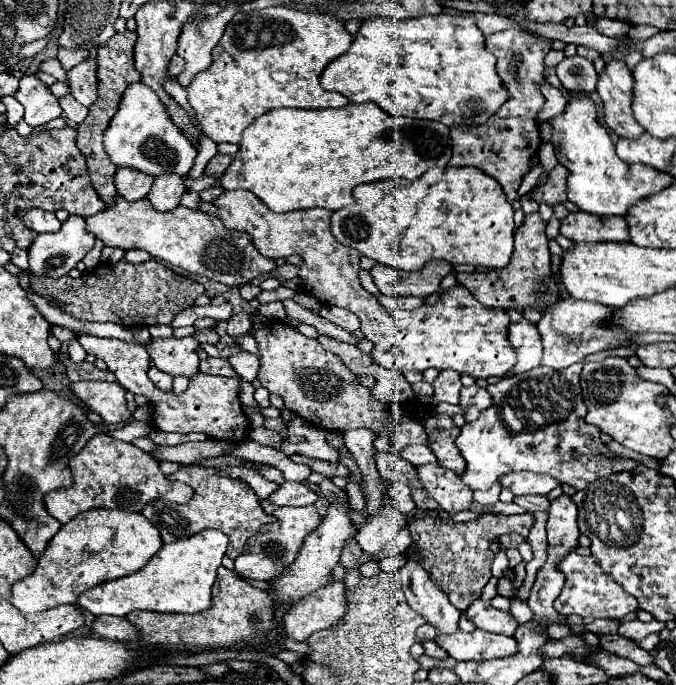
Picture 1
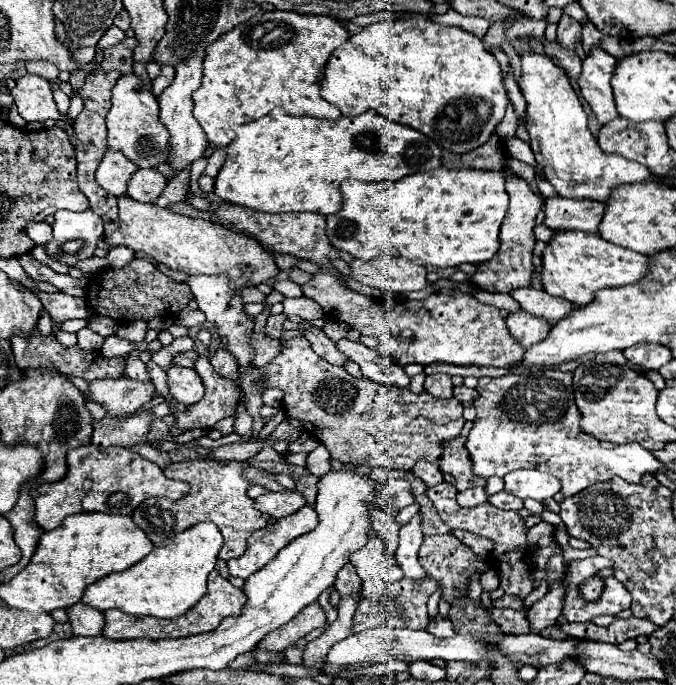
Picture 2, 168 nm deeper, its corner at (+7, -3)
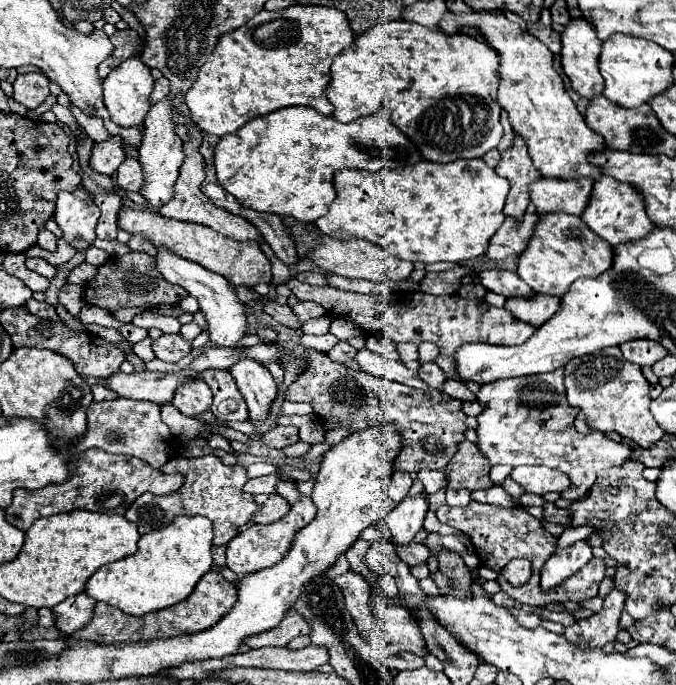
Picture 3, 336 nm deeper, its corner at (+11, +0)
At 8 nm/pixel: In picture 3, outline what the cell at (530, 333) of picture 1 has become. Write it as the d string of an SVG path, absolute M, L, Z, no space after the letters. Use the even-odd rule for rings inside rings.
M534 293L532 297L508 297L504 305L516 319L522 319L534 327L546 323L560 307L560 297Z

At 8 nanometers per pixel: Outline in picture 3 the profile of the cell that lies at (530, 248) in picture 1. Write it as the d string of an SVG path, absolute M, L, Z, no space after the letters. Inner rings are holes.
M520 135L514 137L514 143L510 149L500 153L500 161L494 167L494 171L500 177L510 181L510 193L506 197L504 213L520 221L530 203L528 185L540 177L538 169L532 165L532 159L528 157L526 141Z

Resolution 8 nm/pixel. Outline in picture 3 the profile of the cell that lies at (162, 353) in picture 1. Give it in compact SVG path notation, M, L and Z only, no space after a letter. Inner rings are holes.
M192 381L192 385L182 385L172 399L172 405L180 409L186 417L200 417L202 413L210 411L212 405L212 391L208 385L200 381Z

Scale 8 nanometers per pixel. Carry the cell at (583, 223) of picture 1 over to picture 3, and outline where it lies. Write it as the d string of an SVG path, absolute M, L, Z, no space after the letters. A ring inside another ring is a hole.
M540 177L530 185L530 201L536 205L538 213L564 211L570 215L580 215L590 199L594 179L550 179Z

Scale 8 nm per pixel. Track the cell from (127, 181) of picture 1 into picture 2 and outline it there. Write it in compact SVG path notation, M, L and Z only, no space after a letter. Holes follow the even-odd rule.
M106 152L104 160L98 166L96 182L112 196L124 196L132 172L136 170L136 164L132 164L126 156L120 156L120 152Z

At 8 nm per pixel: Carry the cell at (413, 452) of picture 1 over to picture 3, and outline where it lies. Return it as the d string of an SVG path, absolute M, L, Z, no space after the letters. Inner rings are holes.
M424 469L424 471L418 473L418 479L422 481L426 493L436 493L436 491L440 491L440 489L444 489L448 485L448 477L446 477L444 471L428 471L428 469Z

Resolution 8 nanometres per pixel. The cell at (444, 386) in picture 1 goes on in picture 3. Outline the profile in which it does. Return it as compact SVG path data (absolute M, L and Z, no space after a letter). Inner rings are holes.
M420 363L418 375L420 375L420 379L422 379L428 387L438 389L438 391L442 389L442 385L444 385L444 381L446 381L444 371L442 371L436 363Z

